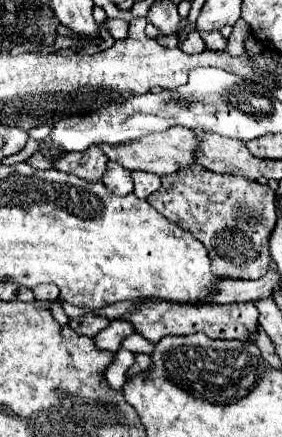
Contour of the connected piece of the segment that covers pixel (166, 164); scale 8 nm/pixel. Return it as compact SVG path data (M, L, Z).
M170 127L164 133L154 133L138 141L130 143L120 143L120 145L102 145L100 147L108 159L118 161L122 167L128 171L144 171L144 173L154 173L158 177L172 175L180 169L190 169L196 165L196 151L200 149L198 135L196 131L182 129L182 127Z

